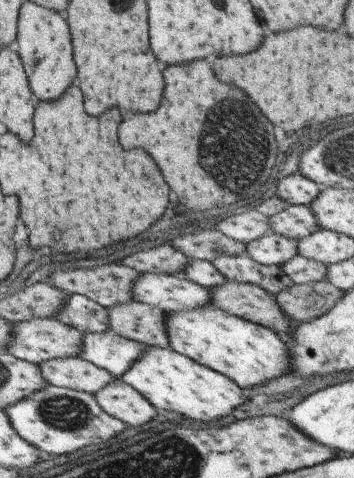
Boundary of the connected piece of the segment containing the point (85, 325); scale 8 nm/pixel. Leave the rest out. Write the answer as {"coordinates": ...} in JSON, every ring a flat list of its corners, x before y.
{"coordinates":[[71,294,55,317,85,334,101,334,109,329,108,310,82,294]]}

